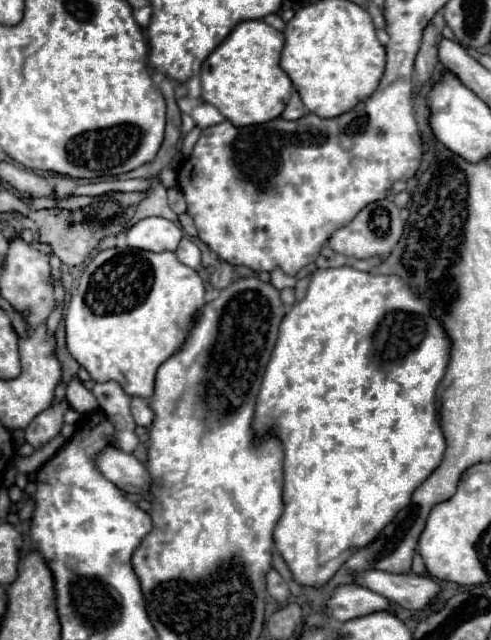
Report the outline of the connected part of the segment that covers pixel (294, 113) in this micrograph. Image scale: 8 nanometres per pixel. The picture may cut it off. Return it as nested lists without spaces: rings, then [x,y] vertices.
[[[293,92],[293,96],[291,96],[291,100],[289,100],[289,104],[287,104],[287,108],[283,110],[283,118],[287,118],[287,120],[299,120],[301,116],[305,116],[307,114],[307,110],[305,110],[305,106],[303,106],[303,102],[301,102],[301,98],[299,98],[299,94],[297,92]]]

